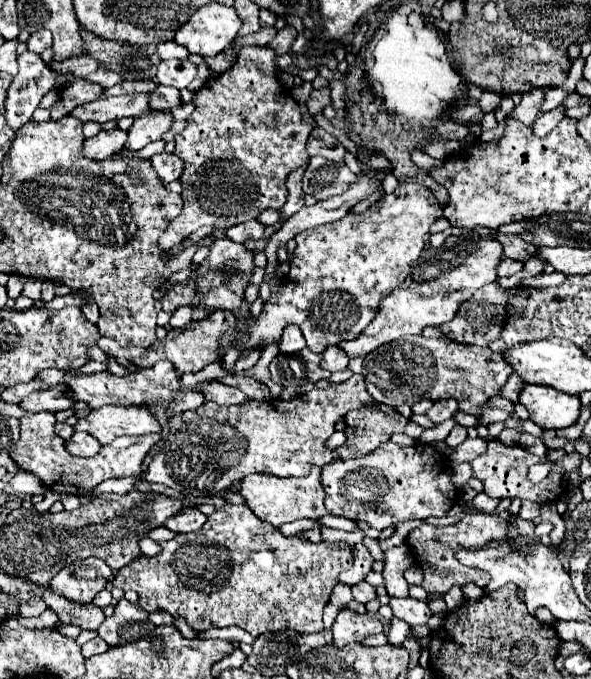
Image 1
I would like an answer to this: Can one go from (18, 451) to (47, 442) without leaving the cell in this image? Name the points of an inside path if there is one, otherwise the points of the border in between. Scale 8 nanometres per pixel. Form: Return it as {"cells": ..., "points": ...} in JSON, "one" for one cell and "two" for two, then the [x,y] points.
{"cells":"one","points":[[25,449]]}

